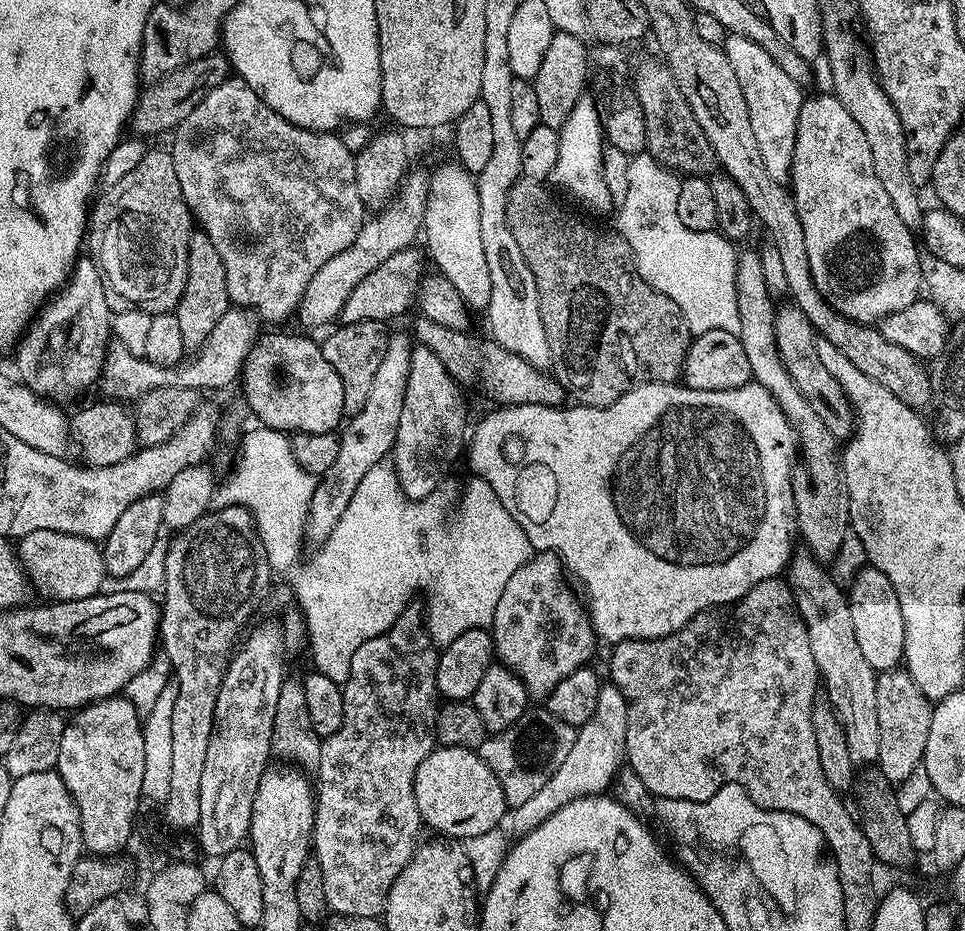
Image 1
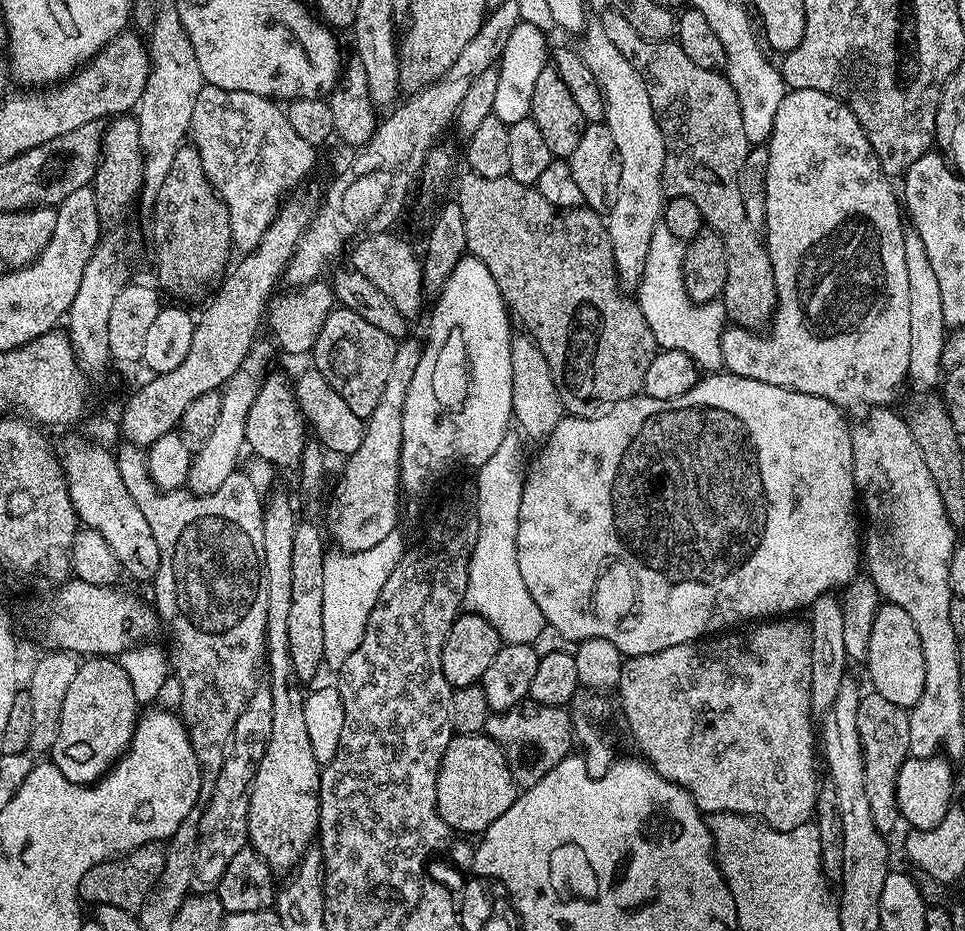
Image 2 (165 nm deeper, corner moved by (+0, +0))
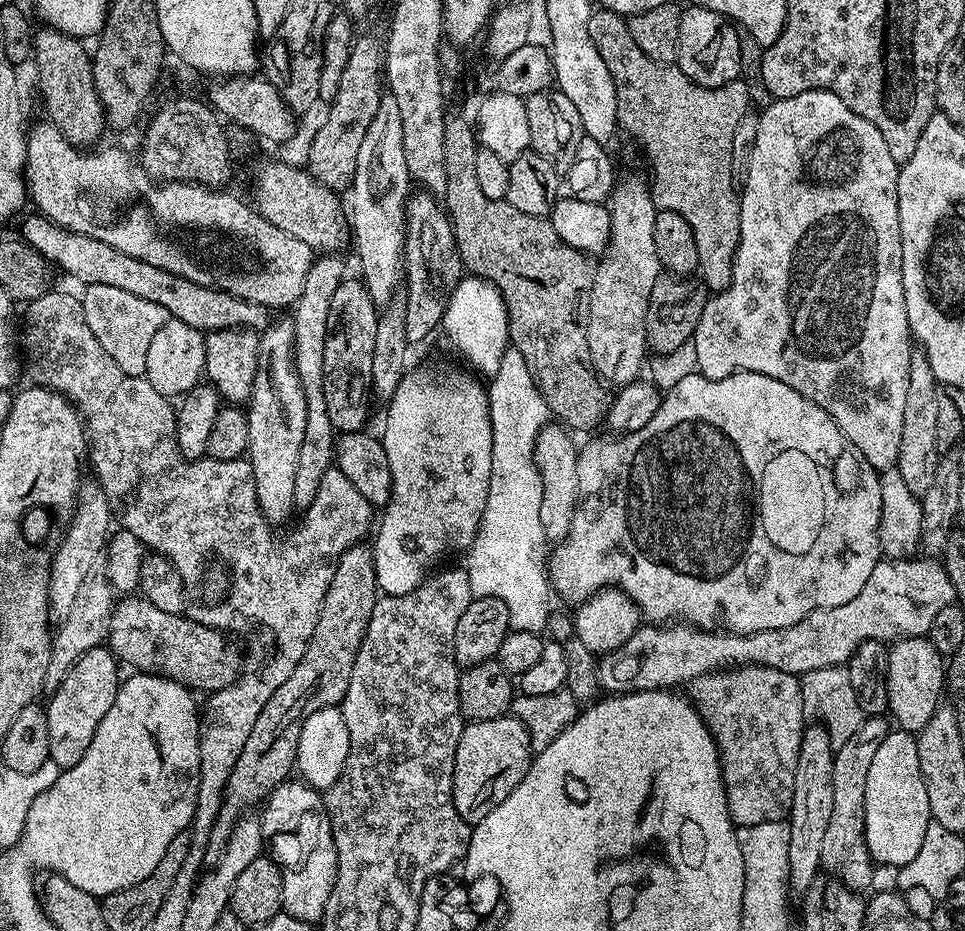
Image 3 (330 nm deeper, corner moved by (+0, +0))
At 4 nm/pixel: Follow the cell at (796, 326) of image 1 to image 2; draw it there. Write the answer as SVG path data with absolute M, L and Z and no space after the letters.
M605 10L598 16L598 22L606 30L606 38L618 46L618 50L636 67L638 74L646 82L652 109L664 135L664 194L665 197L681 196L690 198L698 210L702 210L705 225L723 238L728 261L726 262L726 286L722 293L725 317L735 327L760 330L771 321L776 310L776 287L774 270L770 266L770 254L765 237L750 226L743 206L740 189L740 171L746 162L750 149L746 130L742 127L742 106L738 106L738 94L730 86L723 71L703 68L690 62L686 50L679 42L667 40L644 40L622 14Z

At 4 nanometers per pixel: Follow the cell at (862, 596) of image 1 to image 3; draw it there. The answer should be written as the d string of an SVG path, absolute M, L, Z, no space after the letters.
M923 636L903 637L888 648L888 709L895 727L918 734L934 718L946 692L946 660Z

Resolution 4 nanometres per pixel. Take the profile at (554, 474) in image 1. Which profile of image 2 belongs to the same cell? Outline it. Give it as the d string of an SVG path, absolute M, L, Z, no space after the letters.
M724 370L719 374L708 374L697 379L693 388L678 398L659 400L643 394L631 396L629 400L623 400L611 405L610 410L594 416L565 415L557 424L547 439L543 441L544 449L536 461L531 461L530 474L524 477L524 489L522 490L522 506L518 510L518 570L522 574L522 582L526 582L526 590L530 590L530 598L542 610L545 625L552 628L564 640L579 642L590 638L606 638L606 642L614 642L618 650L625 657L645 656L654 654L658 650L666 650L670 646L685 644L691 640L711 637L713 634L723 633L733 626L743 625L745 622L760 622L765 618L784 618L789 614L796 614L799 608L811 609L812 603L820 596L831 593L832 588L843 589L858 575L858 569L862 564L862 548L858 543L858 528L856 532L856 516L858 520L858 493L854 482L854 454L852 453L852 428L844 421L845 413L837 404L832 404L826 398L818 398L810 394L792 392L782 386L770 386L766 382L758 382L754 378L742 378L733 376L731 372Z

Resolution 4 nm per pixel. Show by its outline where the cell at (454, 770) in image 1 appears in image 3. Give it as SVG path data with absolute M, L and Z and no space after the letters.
M511 714L489 720L465 723L462 738L458 738L458 754L454 754L454 790L452 801L469 826L474 826L498 806L522 782L532 764L530 734L526 726Z

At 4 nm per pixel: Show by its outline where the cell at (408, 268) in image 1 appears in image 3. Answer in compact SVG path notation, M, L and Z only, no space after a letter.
M43 214L35 215L25 215L19 221L19 235L53 265L61 264L74 279L81 280L81 285L102 284L130 290L130 294L138 294L138 298L150 298L150 302L158 302L169 317L186 322L205 334L222 328L263 330L270 323L270 309L258 302L243 300L210 284L190 282L190 278L170 274L170 270L162 270L150 262L144 262L142 258L123 253L114 246L106 246L106 242L88 236L85 232L73 232L61 224L55 224Z

